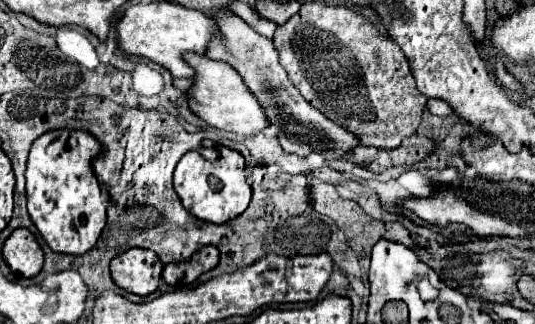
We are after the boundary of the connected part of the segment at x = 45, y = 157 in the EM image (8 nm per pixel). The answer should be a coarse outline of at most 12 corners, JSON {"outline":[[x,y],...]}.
{"outline":[[44,133],[28,213],[54,253],[88,253],[106,225],[100,143]]}

